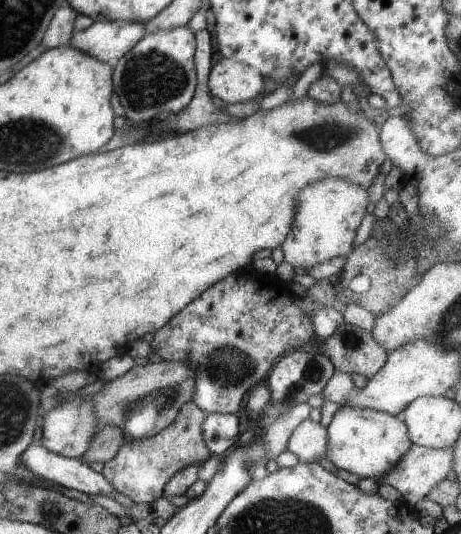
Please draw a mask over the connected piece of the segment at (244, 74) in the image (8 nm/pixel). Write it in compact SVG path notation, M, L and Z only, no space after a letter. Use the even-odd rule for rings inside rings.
M221 58L208 73L208 90L214 98L227 104L243 103L262 92L263 76L254 67L235 60Z

